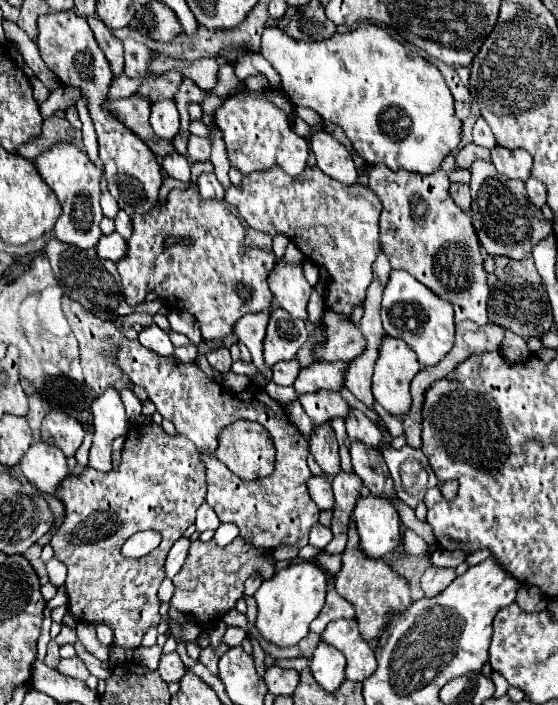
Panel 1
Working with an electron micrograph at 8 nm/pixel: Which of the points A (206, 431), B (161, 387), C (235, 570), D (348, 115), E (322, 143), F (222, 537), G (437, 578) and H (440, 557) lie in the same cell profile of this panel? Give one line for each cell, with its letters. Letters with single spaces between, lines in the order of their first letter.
A B
C
D
E
F
G
H

